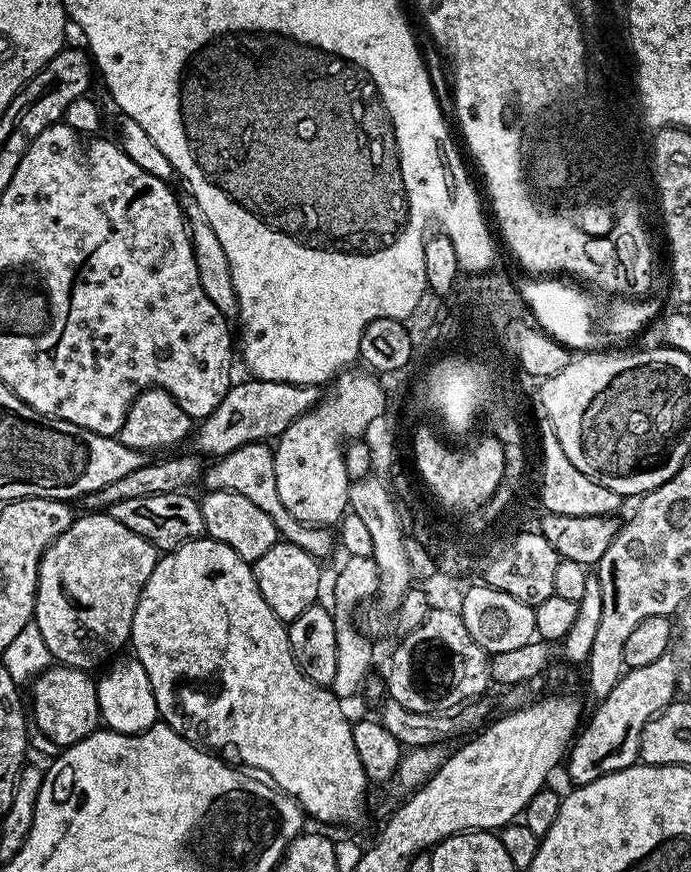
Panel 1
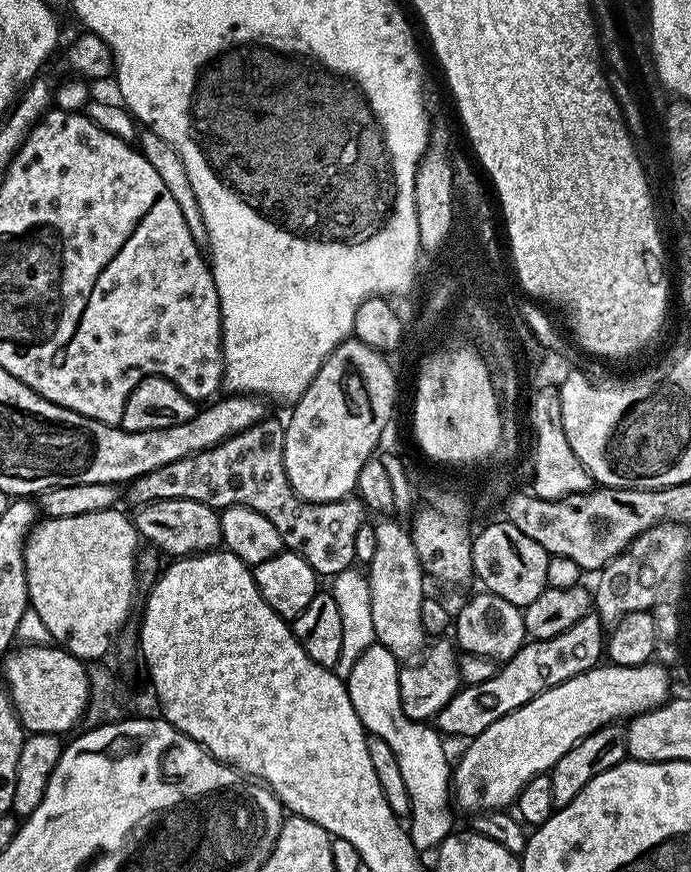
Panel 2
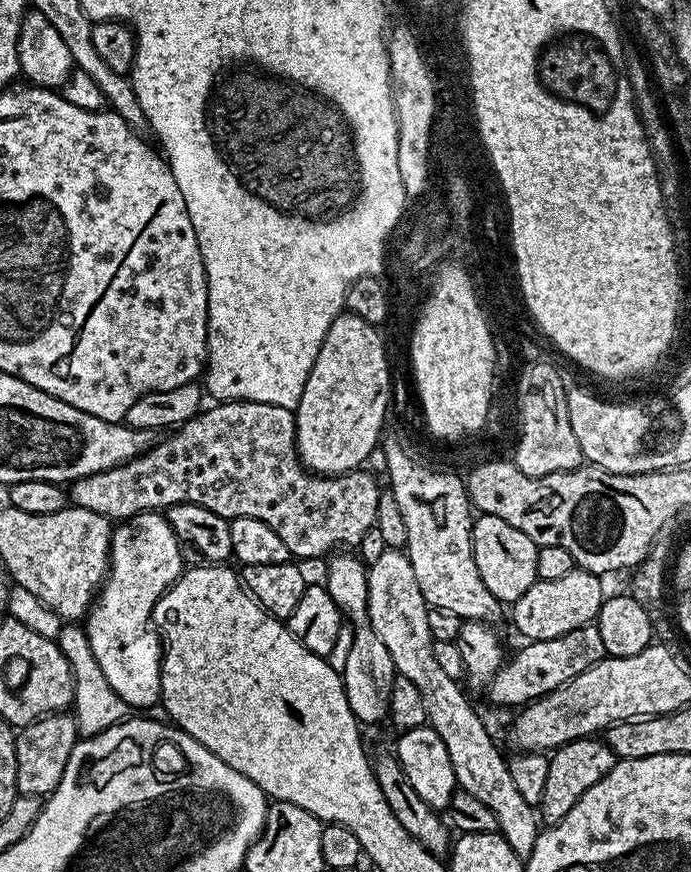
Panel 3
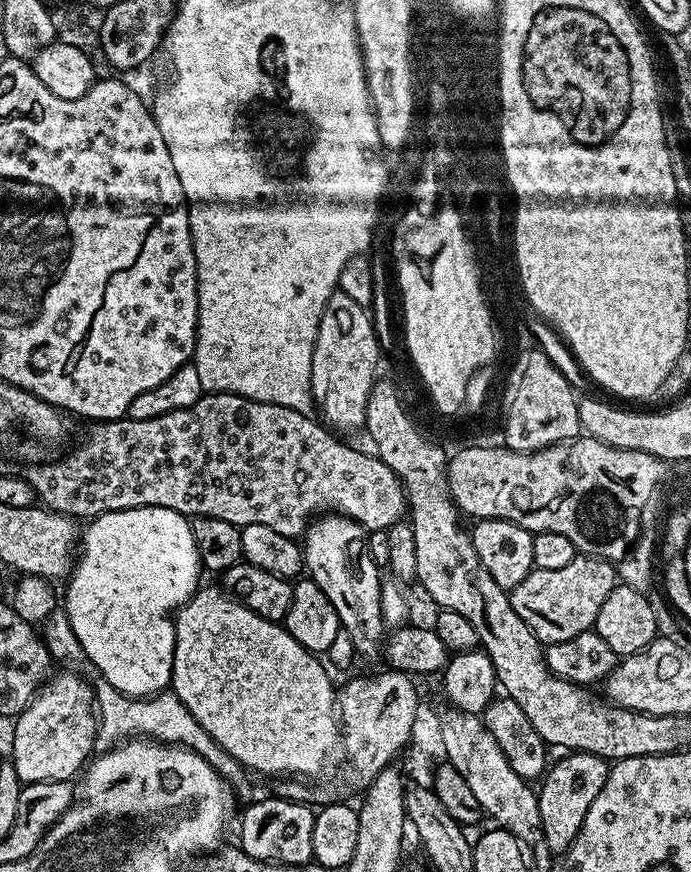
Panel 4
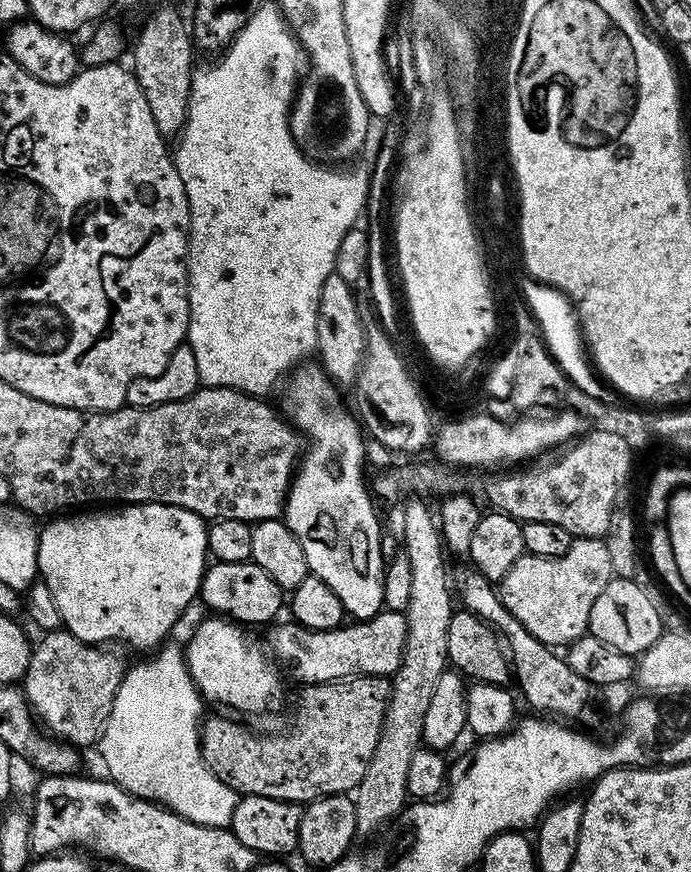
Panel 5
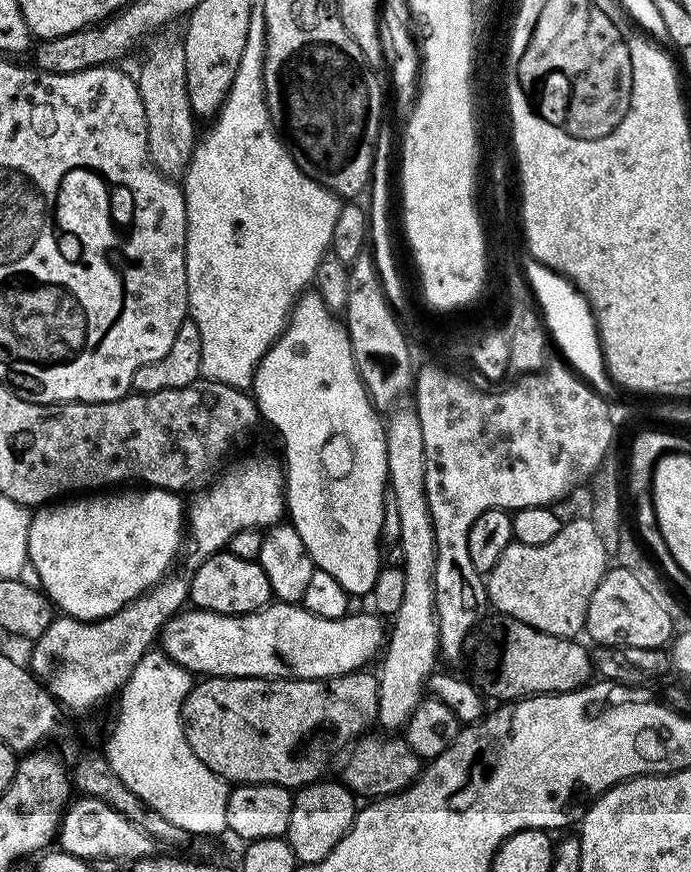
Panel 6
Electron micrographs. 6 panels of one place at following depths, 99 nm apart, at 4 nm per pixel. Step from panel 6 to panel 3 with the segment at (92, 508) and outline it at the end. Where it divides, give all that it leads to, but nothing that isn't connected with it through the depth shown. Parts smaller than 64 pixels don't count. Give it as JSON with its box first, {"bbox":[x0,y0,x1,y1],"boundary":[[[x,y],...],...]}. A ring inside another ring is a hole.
{"bbox":[86,511,186,709],"boundary":[[[159,511],[143,512],[131,520],[121,523],[112,534],[112,554],[110,557],[110,575],[105,579],[99,593],[98,602],[93,603],[86,617],[86,635],[88,645],[106,674],[106,682],[128,703],[129,709],[152,708],[161,703],[160,698],[160,662],[162,659],[162,637],[152,623],[152,611],[158,598],[185,571],[186,563],[180,557],[182,545],[180,539],[168,525],[167,515]]]}

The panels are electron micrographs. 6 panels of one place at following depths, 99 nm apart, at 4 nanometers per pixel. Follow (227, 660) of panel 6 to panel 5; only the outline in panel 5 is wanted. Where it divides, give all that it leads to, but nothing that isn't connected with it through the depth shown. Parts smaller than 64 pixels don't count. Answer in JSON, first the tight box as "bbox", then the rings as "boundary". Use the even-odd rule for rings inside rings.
{"bbox":[266,610,408,686],"boundary":[[[382,610],[367,622],[348,622],[334,630],[310,630],[295,622],[287,623],[269,627],[266,644],[271,655],[285,669],[288,667],[293,678],[301,680],[299,683],[304,686],[330,684],[333,680],[347,680],[353,676],[391,678],[404,657],[408,618],[402,612]]]}

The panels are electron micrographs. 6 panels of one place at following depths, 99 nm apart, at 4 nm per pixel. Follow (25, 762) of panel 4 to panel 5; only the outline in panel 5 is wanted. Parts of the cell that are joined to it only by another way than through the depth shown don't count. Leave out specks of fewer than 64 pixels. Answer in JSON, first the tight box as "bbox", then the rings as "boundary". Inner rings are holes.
{"bbox":[22,630,126,750],"boundary":[[[57,630],[41,635],[40,645],[37,643],[32,650],[30,666],[22,681],[22,691],[31,706],[39,723],[55,739],[71,744],[77,749],[84,750],[87,744],[95,745],[104,730],[110,710],[114,706],[114,698],[118,694],[118,686],[124,681],[126,664],[104,646],[87,644],[74,638],[66,630]]]}

